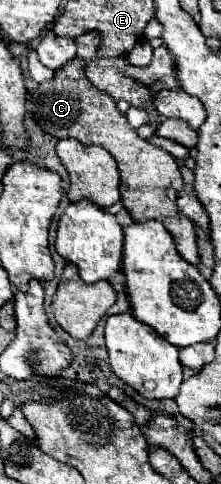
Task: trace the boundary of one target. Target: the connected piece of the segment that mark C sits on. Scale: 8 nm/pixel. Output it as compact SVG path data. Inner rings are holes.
M74 57L68 65L64 65L60 71L56 71L52 81L40 83L32 91L30 101L30 113L36 117L38 125L48 131L50 135L58 139L78 139L80 143L88 145L100 145L104 147L116 161L120 169L120 195L122 203L132 215L134 221L148 221L158 219L174 237L178 253L192 265L200 265L198 255L198 243L196 243L196 225L186 219L174 201L168 199L166 189L170 187L184 187L180 169L170 157L170 153L150 145L148 141L140 139L136 135L136 129L130 127L126 121L126 115L122 115L116 107L116 103L110 99L110 95L104 95L102 91L94 91L92 83L86 77L86 63L80 57Z

